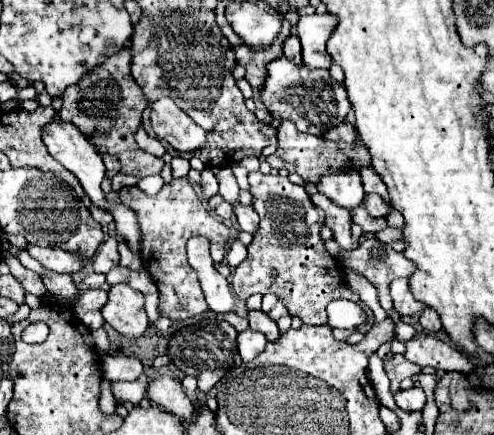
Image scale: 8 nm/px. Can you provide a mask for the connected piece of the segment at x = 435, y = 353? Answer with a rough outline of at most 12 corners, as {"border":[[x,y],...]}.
{"border":[[426,332],[406,342],[404,358],[444,372],[476,372],[466,354]]}

